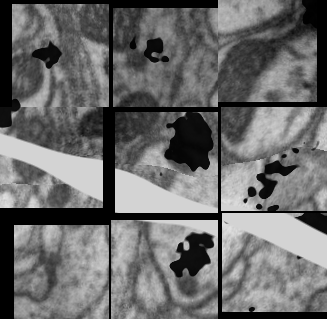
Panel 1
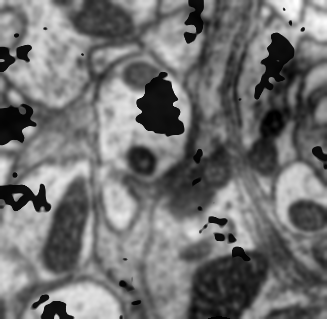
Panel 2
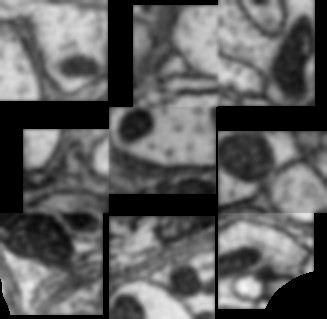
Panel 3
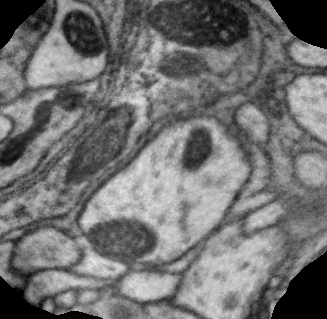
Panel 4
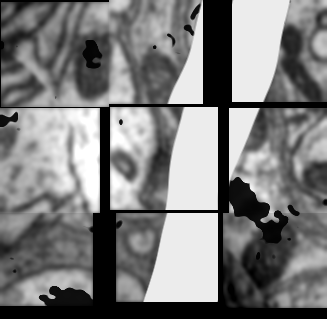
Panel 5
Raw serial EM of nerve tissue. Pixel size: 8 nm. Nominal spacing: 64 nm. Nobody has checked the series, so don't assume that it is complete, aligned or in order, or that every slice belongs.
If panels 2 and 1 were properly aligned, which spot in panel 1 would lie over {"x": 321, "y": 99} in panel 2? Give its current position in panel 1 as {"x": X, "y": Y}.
{"x": 23, "y": 238}

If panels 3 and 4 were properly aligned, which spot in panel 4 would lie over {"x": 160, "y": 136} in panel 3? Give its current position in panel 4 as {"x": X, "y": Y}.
{"x": 167, "y": 171}

